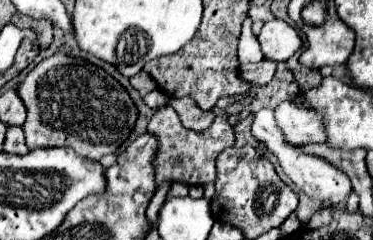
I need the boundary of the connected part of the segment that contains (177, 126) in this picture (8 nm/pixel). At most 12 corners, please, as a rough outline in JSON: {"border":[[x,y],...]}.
{"border":[[171,105],[147,129],[161,143],[157,185],[213,183],[215,157],[235,143],[215,119],[187,131]]}

